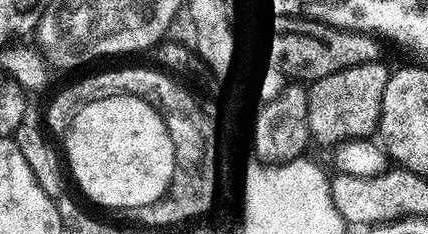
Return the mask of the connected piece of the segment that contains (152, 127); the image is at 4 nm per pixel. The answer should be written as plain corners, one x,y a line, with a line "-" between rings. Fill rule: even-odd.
104,96
95,102
87,102
73,115
73,120
69,124
68,131
63,136
63,141
65,141
65,152
63,148
63,156
67,161
68,171
69,168
73,171
74,182
81,187
81,192
87,199
94,200
95,203
102,204
105,208
126,208
126,210
132,210
134,208
141,208
144,204
156,203
169,191
169,186
173,183
175,150
171,142
171,136
167,134
167,126
163,122
161,115
150,104
134,96

